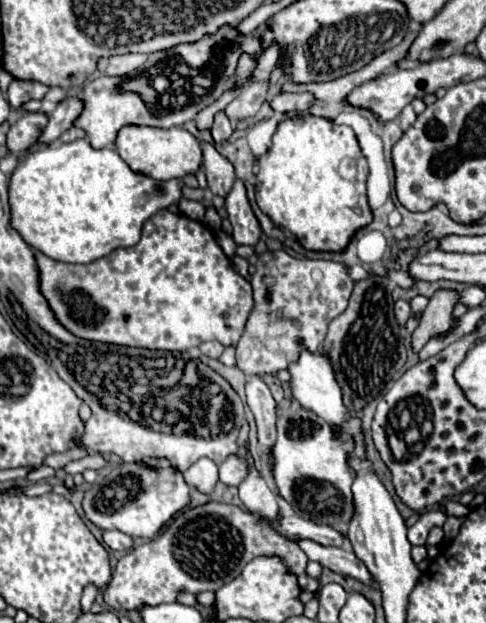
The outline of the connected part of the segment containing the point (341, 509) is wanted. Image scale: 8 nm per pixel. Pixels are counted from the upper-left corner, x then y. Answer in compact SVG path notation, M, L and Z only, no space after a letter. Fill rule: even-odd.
M292 404L290 408L278 410L276 420L276 442L270 448L270 460L272 460L272 476L274 484L278 488L278 494L298 512L298 516L314 522L314 524L328 524L334 528L342 528L350 522L354 514L352 504L352 482L354 482L354 470L346 464L346 456L352 450L352 440L346 436L334 436L332 428L314 412Z

